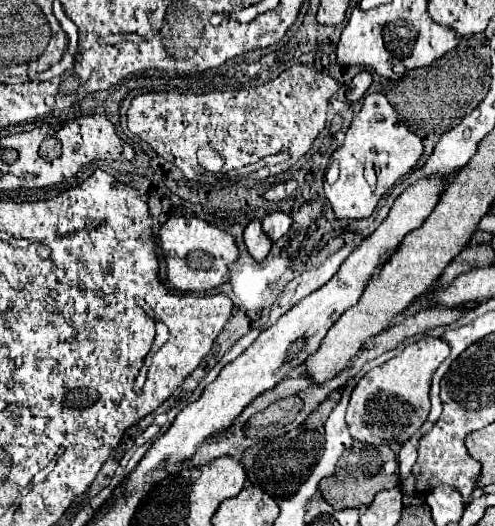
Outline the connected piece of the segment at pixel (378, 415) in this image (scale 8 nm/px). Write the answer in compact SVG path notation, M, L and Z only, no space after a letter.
M423 336L421 340L407 344L399 356L369 370L359 380L349 400L347 424L351 436L375 446L393 442L403 444L409 440L427 420L431 378L439 364L449 356L449 352L451 348L445 340Z

